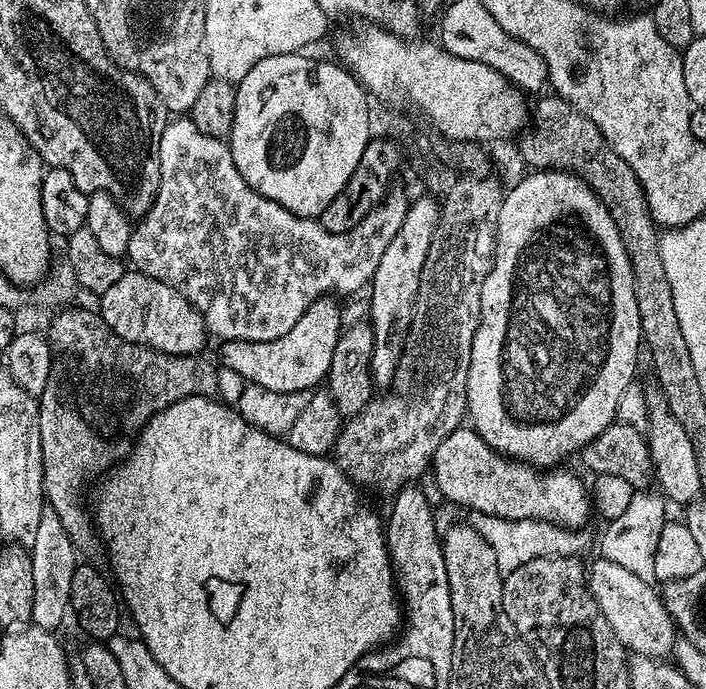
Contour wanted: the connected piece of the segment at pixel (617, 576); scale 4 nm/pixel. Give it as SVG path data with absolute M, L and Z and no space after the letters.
M596 558L592 568L590 564L586 572L586 583L593 600L600 608L600 613L629 653L657 658L673 655L678 643L678 629L672 623L672 616L668 613L661 593L653 585L642 582L641 578L630 574L625 567L603 558Z

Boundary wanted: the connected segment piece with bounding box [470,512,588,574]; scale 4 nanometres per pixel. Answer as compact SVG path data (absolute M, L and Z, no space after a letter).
M475 513L470 523L478 534L494 550L494 558L498 562L498 570L507 574L518 570L518 566L526 566L534 558L546 558L547 556L571 556L580 554L580 551L588 544L588 536L584 530L569 530L558 524L551 524L545 520L507 520L490 514Z

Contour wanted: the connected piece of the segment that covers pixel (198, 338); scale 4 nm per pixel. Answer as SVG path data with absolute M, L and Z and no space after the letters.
M128 270L122 278L118 278L118 282L114 282L114 286L110 286L110 290L99 293L98 300L100 300L98 305L100 316L110 330L126 342L140 343L142 346L152 347L156 351L170 355L195 356L205 351L203 348L204 340L206 341L206 329L202 314L167 280L155 280L141 272Z

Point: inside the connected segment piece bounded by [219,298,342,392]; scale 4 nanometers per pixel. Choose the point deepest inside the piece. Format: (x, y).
(300, 359)

